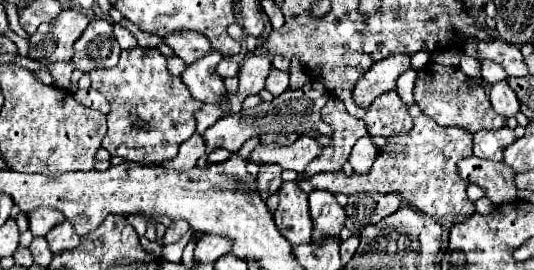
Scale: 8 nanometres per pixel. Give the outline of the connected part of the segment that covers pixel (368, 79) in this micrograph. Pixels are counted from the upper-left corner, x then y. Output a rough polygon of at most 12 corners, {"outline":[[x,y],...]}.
{"outline":[[393,54],[373,64],[355,88],[353,100],[369,108],[373,100],[395,90],[409,56]]}

